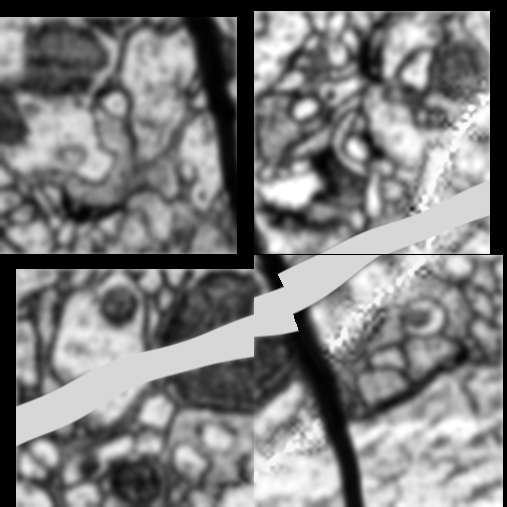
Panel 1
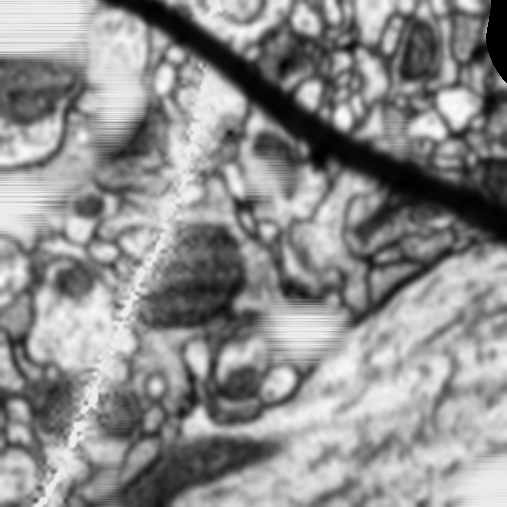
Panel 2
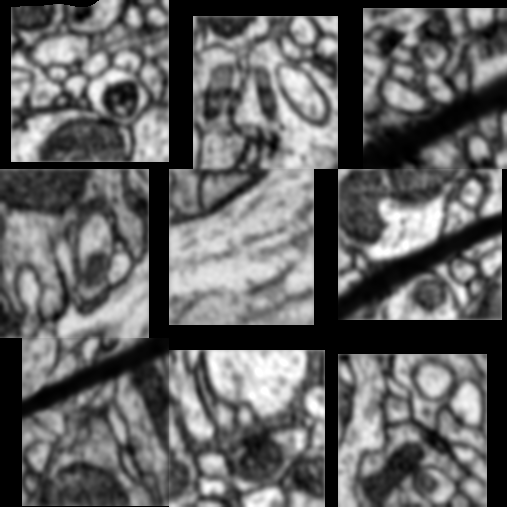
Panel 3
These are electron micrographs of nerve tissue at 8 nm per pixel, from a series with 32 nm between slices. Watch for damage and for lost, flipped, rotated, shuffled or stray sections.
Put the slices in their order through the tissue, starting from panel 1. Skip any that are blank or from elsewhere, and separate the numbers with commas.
1, 3, 2

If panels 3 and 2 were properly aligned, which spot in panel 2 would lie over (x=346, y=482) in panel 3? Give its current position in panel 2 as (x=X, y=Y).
(x=330, y=232)

